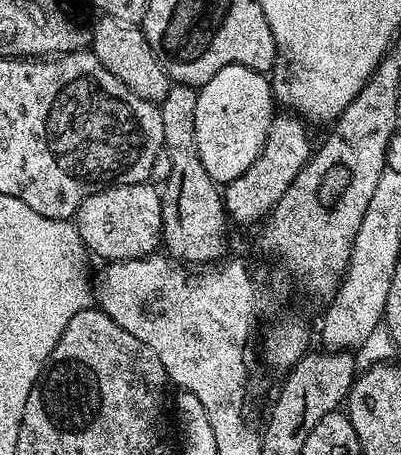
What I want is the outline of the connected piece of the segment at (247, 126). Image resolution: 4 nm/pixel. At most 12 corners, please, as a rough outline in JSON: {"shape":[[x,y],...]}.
{"shape":[[226,66],[198,87],[195,139],[237,180],[273,117],[268,75]]}

